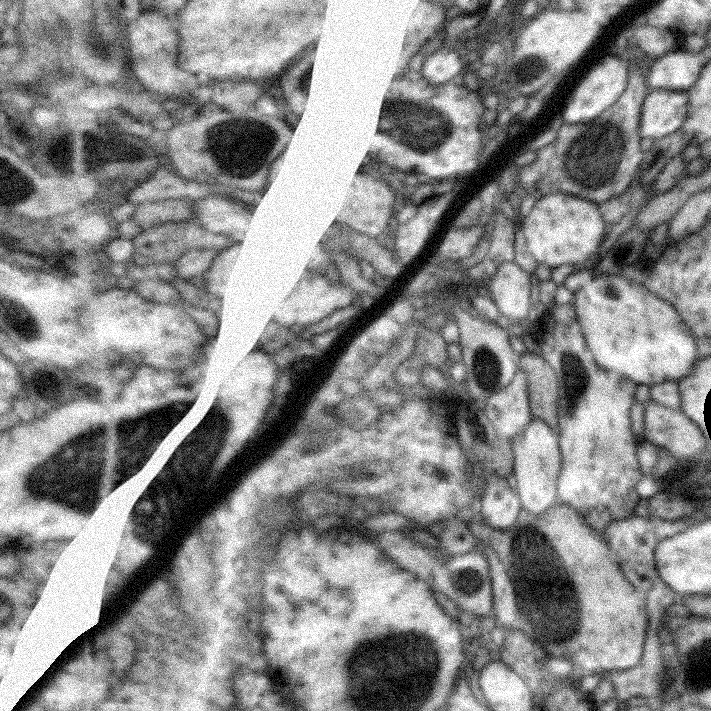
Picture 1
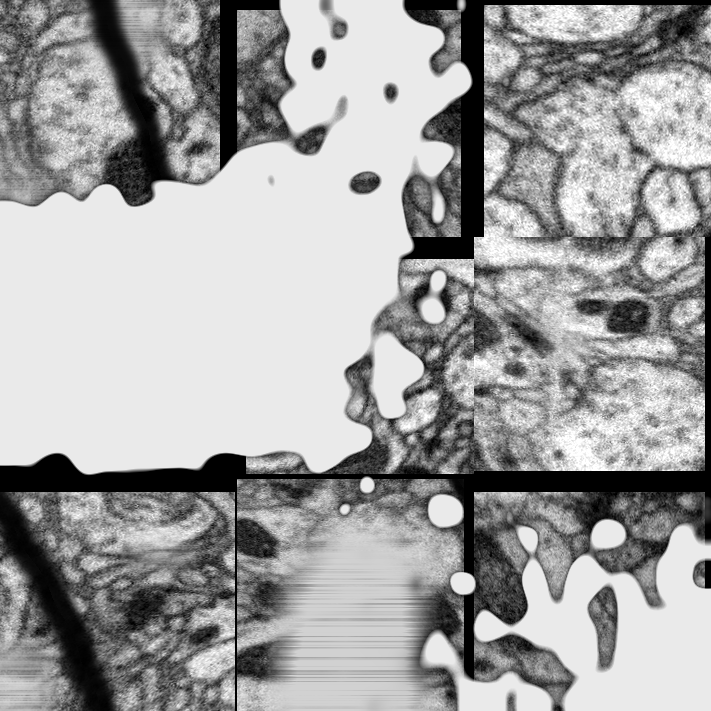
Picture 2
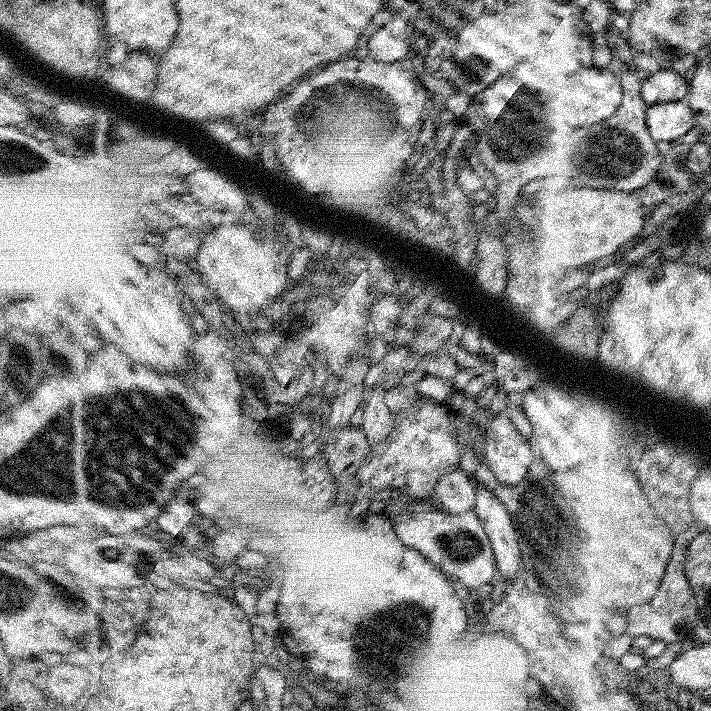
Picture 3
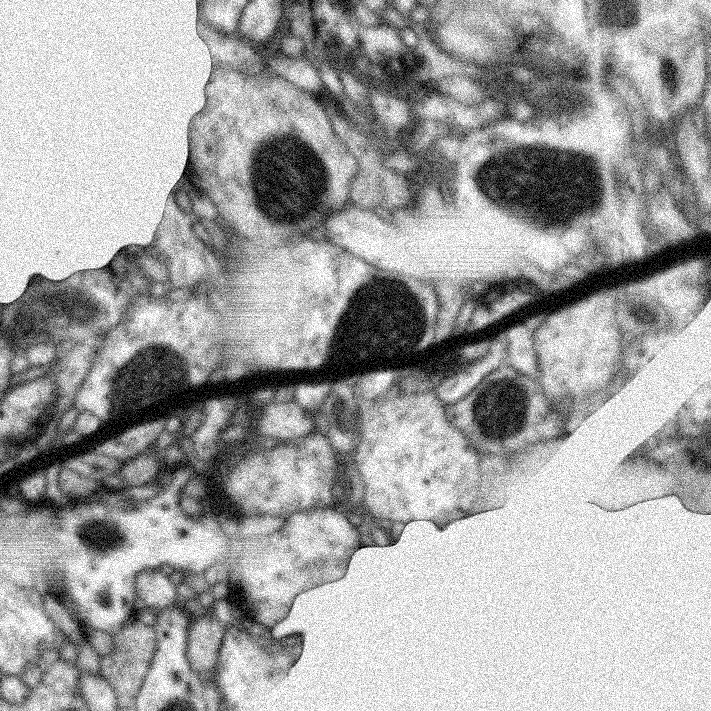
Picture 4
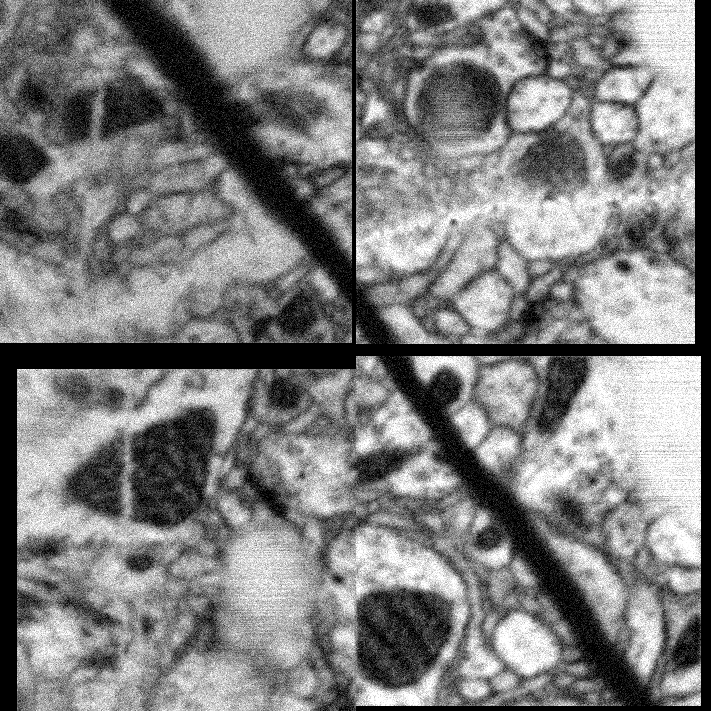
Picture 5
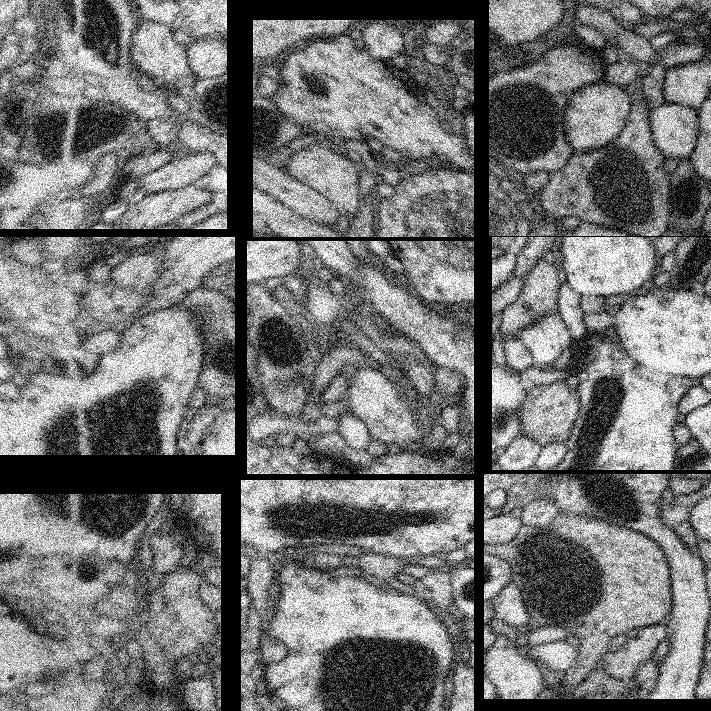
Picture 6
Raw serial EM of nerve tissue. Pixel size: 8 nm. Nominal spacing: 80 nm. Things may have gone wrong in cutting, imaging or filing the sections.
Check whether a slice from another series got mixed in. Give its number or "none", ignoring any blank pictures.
4

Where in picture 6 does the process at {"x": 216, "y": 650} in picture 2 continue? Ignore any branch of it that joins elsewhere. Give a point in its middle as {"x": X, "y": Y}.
{"x": 522, "y": 454}

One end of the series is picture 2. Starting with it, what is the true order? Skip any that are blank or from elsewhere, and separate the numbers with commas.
2, 3, 1, 5, 6

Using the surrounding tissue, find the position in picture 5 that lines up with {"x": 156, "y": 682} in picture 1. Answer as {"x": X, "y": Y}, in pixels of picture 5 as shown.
{"x": 206, "y": 645}

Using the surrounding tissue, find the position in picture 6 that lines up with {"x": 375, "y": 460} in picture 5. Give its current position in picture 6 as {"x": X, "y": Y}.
{"x": 353, "y": 519}

